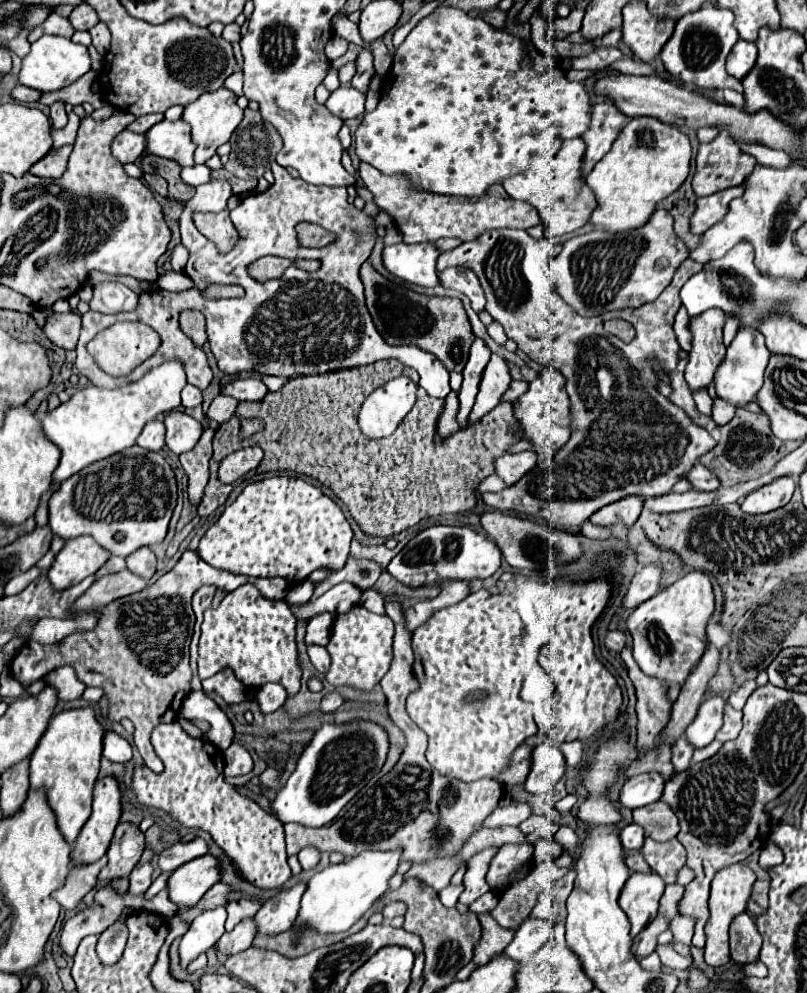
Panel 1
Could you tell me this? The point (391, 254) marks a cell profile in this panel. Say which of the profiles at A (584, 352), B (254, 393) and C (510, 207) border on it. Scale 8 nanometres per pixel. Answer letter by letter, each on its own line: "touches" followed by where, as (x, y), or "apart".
A: touches (436, 262)
B: apart
C: touches (418, 242)

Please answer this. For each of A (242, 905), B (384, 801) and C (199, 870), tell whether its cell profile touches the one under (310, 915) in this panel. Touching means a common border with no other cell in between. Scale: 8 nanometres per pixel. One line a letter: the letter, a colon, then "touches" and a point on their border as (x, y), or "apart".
A: apart
B: touches (378, 850)
C: apart

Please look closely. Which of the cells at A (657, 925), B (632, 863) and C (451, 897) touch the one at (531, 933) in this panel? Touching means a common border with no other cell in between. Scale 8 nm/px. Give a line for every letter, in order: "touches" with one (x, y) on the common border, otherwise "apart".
A: apart
B: apart
C: apart

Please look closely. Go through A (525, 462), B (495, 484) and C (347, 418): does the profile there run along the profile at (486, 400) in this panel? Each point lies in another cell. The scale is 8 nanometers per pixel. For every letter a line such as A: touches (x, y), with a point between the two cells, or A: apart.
A: apart
B: apart
C: touches (483, 415)

